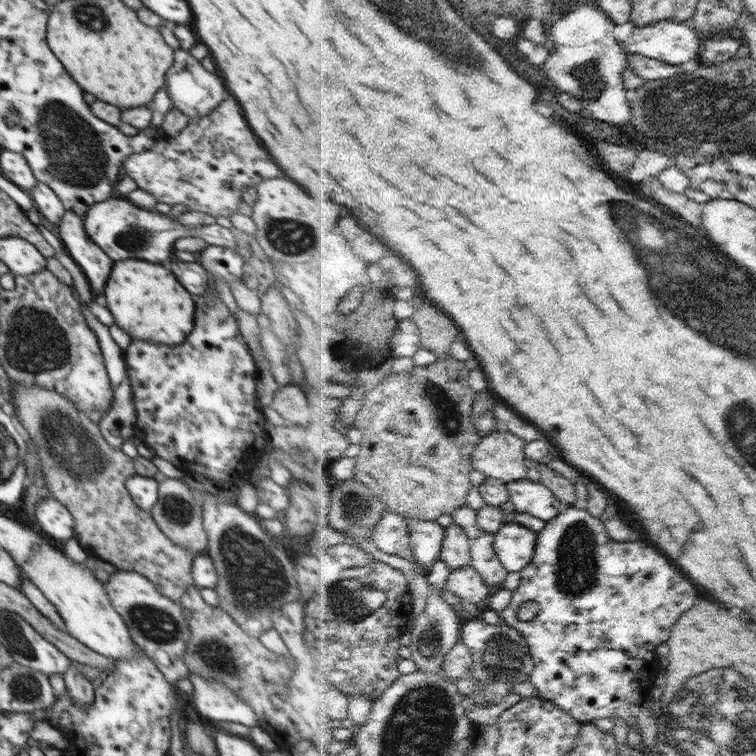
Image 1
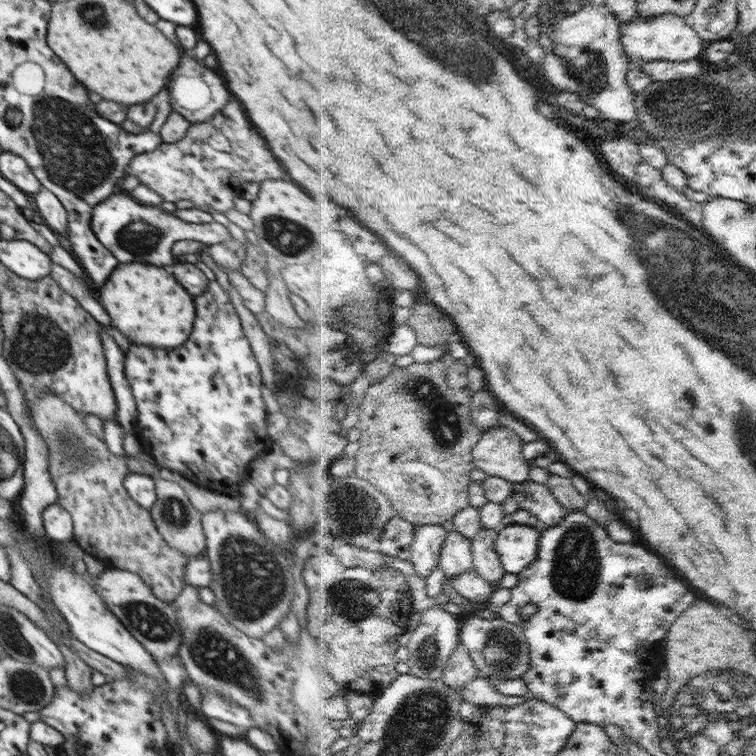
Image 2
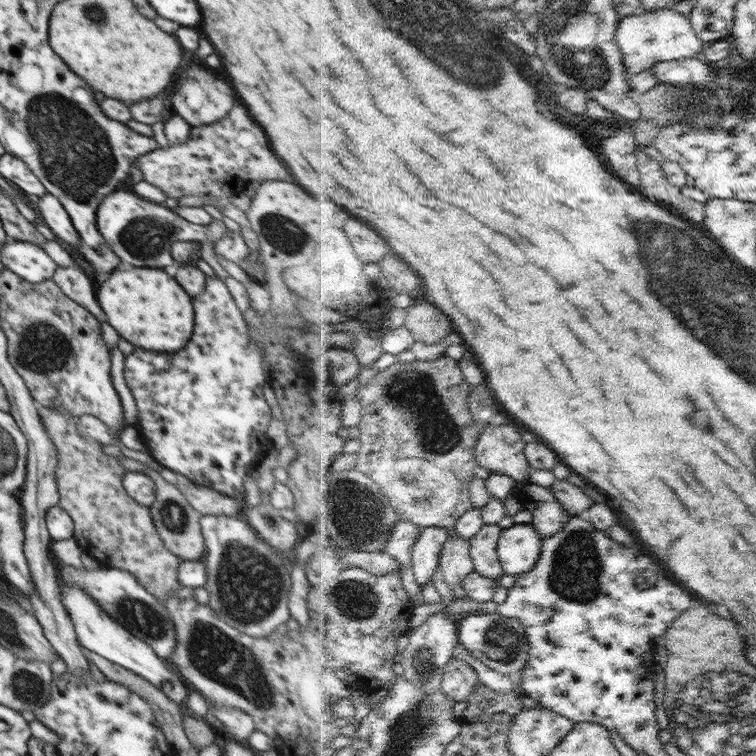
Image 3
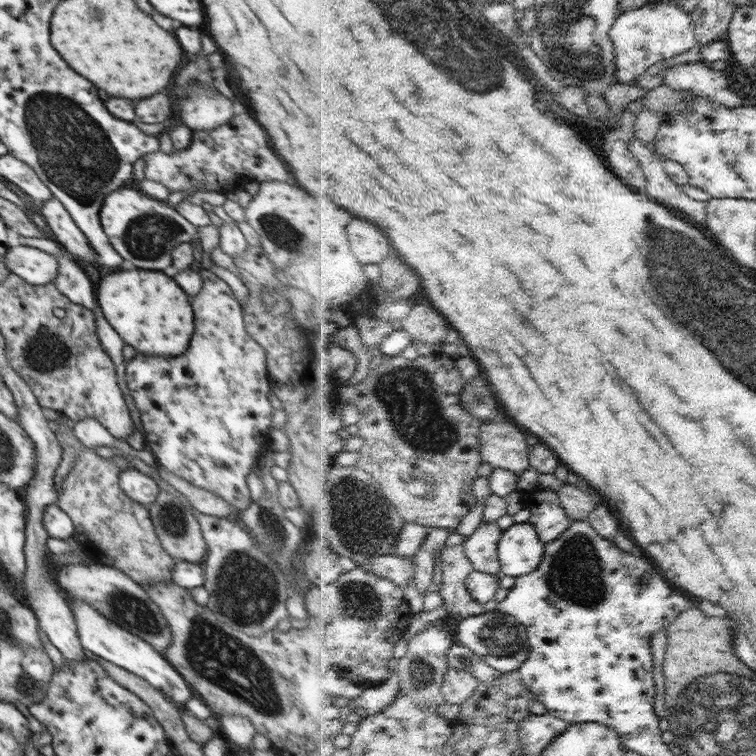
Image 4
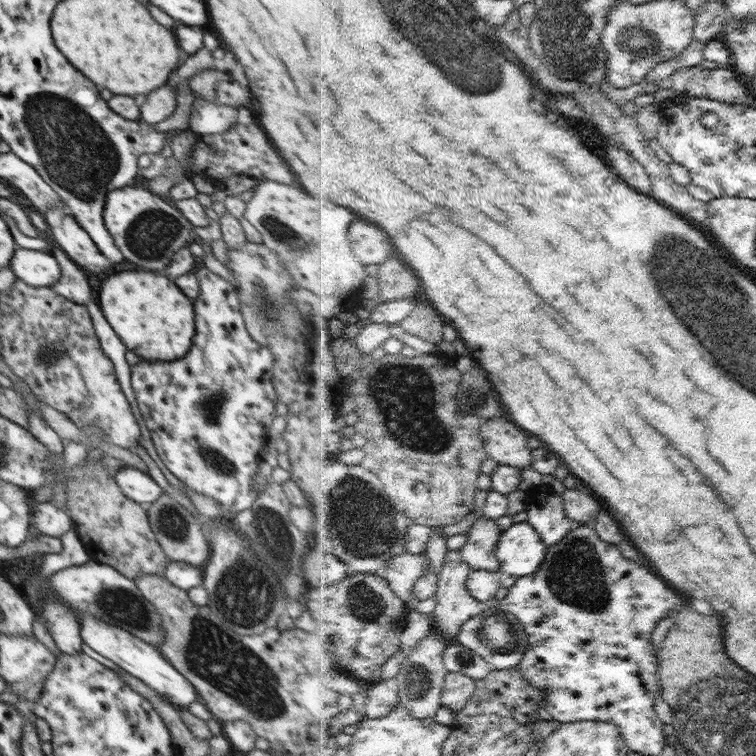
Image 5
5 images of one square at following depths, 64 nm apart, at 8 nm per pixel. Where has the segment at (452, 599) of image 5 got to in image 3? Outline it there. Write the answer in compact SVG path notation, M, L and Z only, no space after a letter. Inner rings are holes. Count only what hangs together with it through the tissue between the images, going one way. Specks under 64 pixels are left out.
M452 531L449 541L445 544L440 566L444 580L455 592L455 596L467 598L469 594L464 588L464 581L470 573L477 570L471 555L471 539L463 538Z

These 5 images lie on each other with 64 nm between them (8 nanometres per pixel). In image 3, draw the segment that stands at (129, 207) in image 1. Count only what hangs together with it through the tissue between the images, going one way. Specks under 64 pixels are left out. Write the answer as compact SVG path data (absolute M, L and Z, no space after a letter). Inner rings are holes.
M116 190L102 199L96 211L96 224L104 240L107 240L108 246L122 258L122 262L128 262L140 268L142 266L164 268L174 264L170 256L170 248L174 242L203 243L206 240L216 242L228 231L224 228L224 224L218 224L218 222L212 222L206 226L192 224L165 204L146 200L132 191L125 190Z

